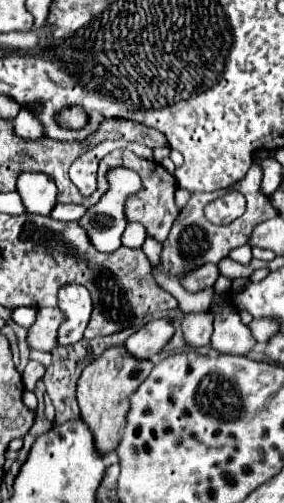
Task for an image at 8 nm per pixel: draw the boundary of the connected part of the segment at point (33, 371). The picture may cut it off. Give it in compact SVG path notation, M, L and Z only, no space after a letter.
M29 361L27 367L25 367L25 371L23 371L23 385L25 385L25 389L33 391L35 389L35 383L43 377L43 373L45 373L45 367L41 363Z

